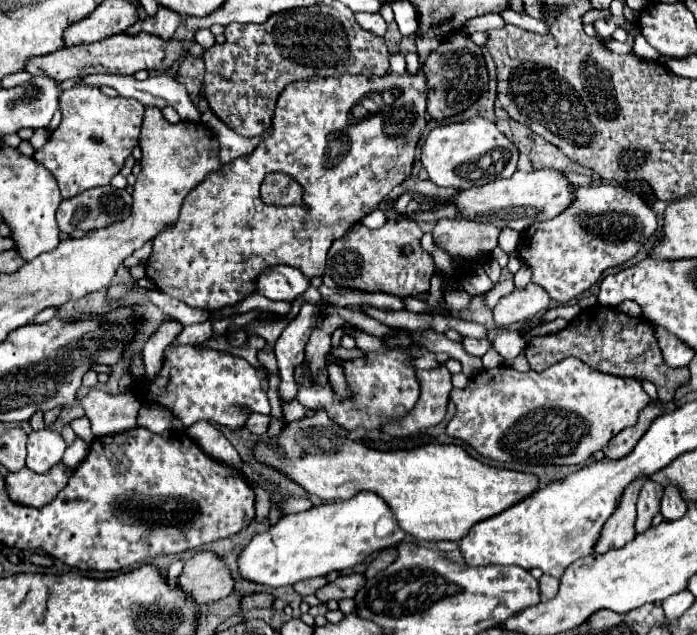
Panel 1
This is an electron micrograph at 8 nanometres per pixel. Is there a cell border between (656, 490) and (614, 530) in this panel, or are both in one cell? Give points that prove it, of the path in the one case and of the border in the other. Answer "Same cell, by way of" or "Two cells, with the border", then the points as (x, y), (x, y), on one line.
Two cells, with the border (637, 535), (635, 531), (635, 521), (637, 518), (636, 504), (638, 494), (647, 479)

